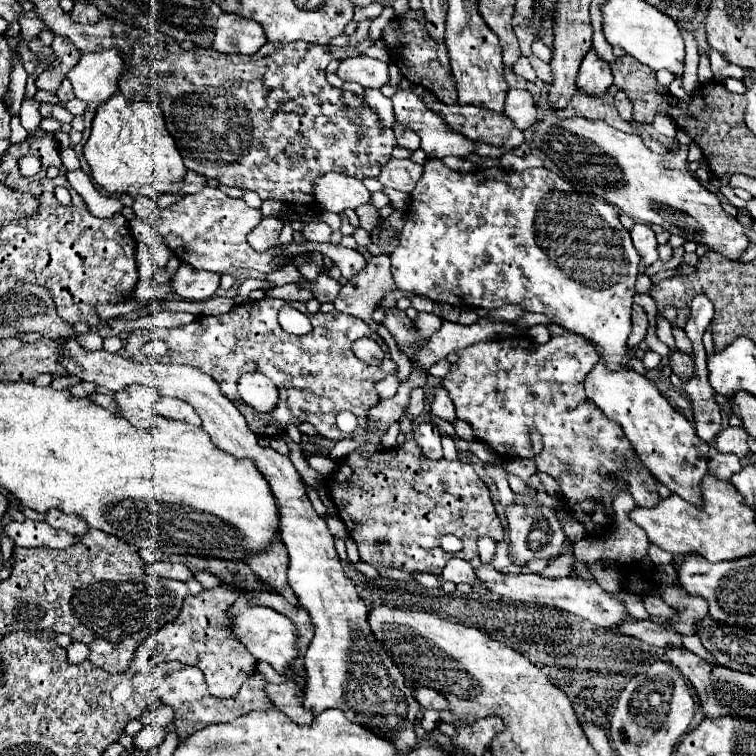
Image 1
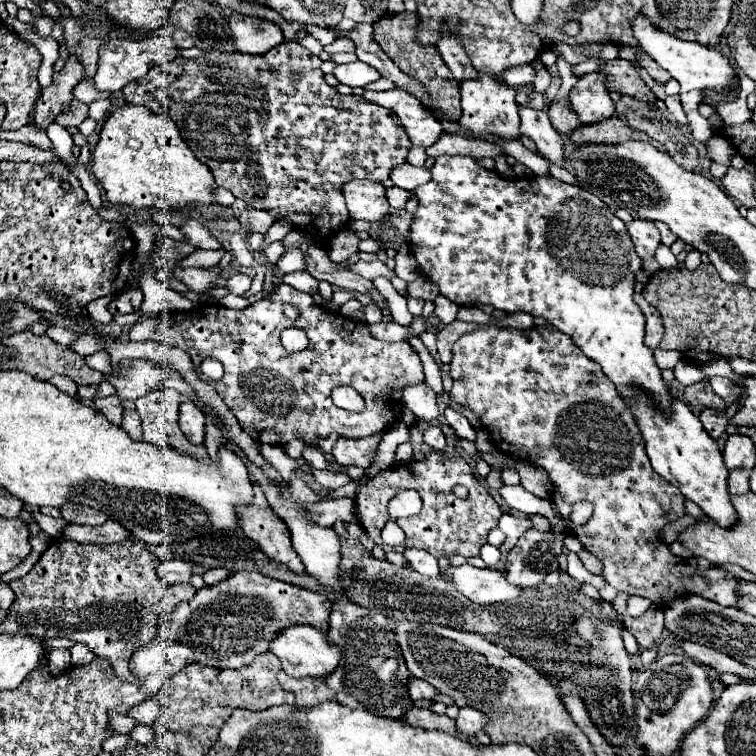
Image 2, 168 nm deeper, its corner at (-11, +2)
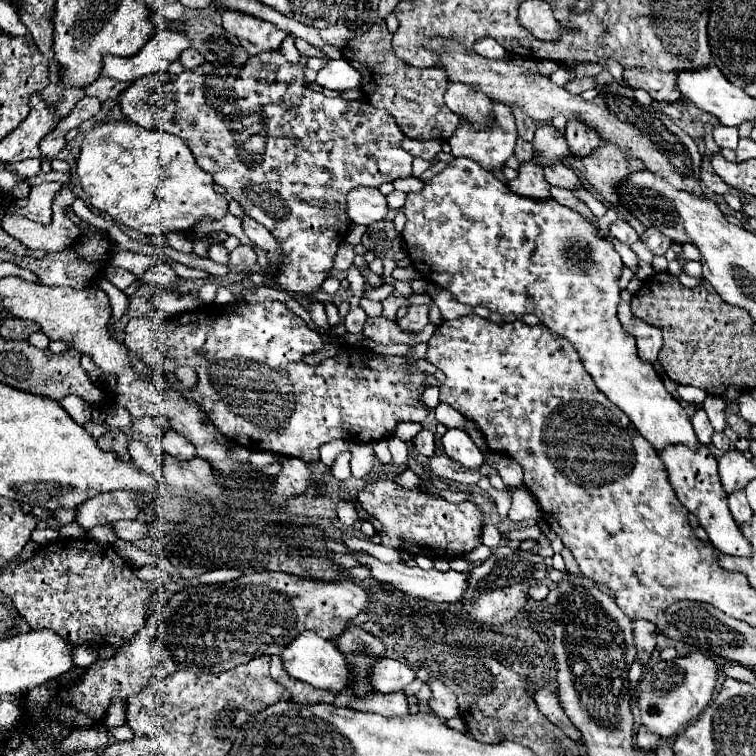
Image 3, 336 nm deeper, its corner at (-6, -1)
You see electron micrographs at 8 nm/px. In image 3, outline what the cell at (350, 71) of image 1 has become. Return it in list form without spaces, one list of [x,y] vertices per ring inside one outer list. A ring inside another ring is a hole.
[[[331,59],[331,61],[327,61],[325,67],[317,73],[315,83],[321,85],[323,89],[343,91],[343,89],[359,87],[361,79],[359,79],[359,73],[357,73],[345,59]]]

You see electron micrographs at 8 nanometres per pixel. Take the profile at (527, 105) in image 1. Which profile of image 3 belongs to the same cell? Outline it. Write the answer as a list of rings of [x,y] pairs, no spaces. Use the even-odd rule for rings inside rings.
[[[555,163],[555,167],[547,167],[545,179],[547,179],[553,187],[561,187],[561,189],[571,189],[571,191],[575,191],[575,189],[583,187],[581,177],[579,177],[573,169],[569,169],[567,165],[563,165],[563,163]]]

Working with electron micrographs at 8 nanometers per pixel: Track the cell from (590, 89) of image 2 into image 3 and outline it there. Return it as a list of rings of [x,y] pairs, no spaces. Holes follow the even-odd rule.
[[[567,123],[565,139],[567,139],[571,155],[581,159],[591,155],[595,147],[601,145],[601,139],[593,131],[587,131],[587,127],[581,127],[581,123]]]

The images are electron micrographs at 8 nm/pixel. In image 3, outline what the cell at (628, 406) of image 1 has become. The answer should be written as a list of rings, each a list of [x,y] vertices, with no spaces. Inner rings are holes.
[[[699,445],[699,451],[687,451],[687,447],[667,447],[667,451],[663,451],[663,455],[659,457],[667,467],[669,483],[673,485],[677,499],[689,513],[693,513],[699,519],[699,525],[707,531],[709,541],[721,553],[751,557],[751,545],[747,543],[747,539],[743,539],[739,527],[731,519],[731,511],[727,505],[727,493],[723,491],[719,483],[717,459],[711,455],[711,451],[703,445]]]

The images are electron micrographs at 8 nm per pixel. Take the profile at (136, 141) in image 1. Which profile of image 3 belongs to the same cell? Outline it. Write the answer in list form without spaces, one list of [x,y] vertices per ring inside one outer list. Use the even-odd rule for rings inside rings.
[[[109,121],[91,129],[77,157],[77,175],[81,189],[89,197],[91,205],[107,213],[113,221],[135,229],[143,235],[167,235],[169,231],[191,231],[201,219],[221,219],[227,215],[227,201],[215,191],[215,181],[197,163],[183,139],[163,133],[147,131],[131,121]]]

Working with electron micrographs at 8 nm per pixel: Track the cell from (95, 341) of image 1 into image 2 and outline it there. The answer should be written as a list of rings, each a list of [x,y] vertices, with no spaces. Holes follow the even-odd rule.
[[[52,326],[46,330],[46,334],[56,338],[58,344],[64,344],[64,346],[70,346],[72,342],[76,342],[76,338],[80,338],[80,332],[70,330],[70,328],[62,328],[62,326]]]

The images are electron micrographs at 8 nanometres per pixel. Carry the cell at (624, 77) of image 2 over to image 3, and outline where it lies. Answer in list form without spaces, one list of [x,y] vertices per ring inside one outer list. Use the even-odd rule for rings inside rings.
[[[573,79],[573,81],[569,81],[567,85],[563,85],[571,95],[581,95],[585,89],[593,89],[593,87],[597,87],[595,85],[595,81],[593,79]]]

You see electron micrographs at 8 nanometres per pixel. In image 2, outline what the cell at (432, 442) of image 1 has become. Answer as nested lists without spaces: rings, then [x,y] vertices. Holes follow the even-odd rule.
[[[428,426],[426,432],[424,432],[424,442],[434,448],[434,450],[444,450],[446,448],[446,438],[444,438],[444,432],[440,426]]]

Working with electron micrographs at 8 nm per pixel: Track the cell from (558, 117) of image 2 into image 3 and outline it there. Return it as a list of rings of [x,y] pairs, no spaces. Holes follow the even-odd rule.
[[[547,125],[547,127],[537,127],[533,139],[533,153],[535,153],[533,163],[545,167],[565,159],[569,155],[569,147],[565,137],[559,135],[553,125]]]

